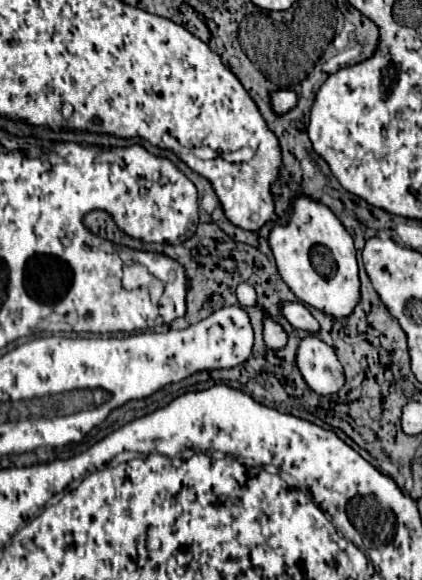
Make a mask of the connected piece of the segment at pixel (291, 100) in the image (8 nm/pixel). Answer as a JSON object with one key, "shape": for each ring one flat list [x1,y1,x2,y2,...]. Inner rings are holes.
{"shape":[[281,89,281,91,273,93,271,105,277,113,287,113,289,109,293,109,297,105,297,95,291,89]]}

